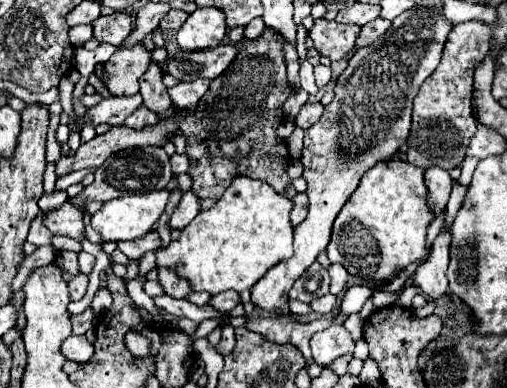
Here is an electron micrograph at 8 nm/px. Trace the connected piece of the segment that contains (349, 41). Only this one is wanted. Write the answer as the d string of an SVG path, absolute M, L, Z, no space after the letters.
M315 19L315 25L307 31L307 35L313 39L315 49L323 57L337 61L337 59L343 59L355 47L355 39L359 31L361 27L357 25L343 25L337 21Z

